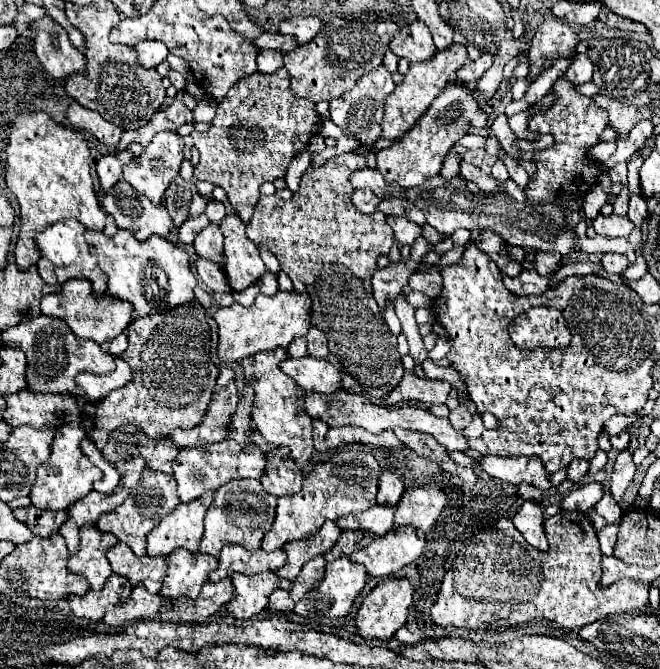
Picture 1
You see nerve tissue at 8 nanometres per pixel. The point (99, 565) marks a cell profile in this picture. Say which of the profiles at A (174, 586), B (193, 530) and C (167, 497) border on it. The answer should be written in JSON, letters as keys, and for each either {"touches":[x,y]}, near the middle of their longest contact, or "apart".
{"A":"apart","B":"apart","C":{"touches":[107,533]}}

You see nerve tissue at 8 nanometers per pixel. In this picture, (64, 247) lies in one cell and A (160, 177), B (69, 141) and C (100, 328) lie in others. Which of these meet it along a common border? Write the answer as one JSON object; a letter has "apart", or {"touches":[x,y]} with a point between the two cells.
{"A":"apart","B":{"touches":[51,225]},"C":{"touches":[88,283]}}

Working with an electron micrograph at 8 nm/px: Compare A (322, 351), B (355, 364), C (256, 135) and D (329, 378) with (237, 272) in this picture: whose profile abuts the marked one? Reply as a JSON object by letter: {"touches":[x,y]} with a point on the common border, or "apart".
{"A":"apart","B":{"touches":[249,238]},"C":{"touches":[239,217]},"D":"apart"}

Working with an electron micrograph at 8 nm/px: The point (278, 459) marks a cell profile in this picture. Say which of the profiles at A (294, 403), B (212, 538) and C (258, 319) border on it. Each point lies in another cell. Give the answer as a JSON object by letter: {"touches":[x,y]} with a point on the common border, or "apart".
{"A":{"touches":[290,454]},"B":{"touches":[266,490]},"C":"apart"}

